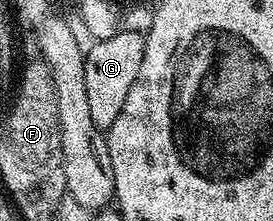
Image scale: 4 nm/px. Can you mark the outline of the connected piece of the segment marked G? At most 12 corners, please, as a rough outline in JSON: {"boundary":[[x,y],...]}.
{"boundary":[[122,28],[85,53],[87,104],[108,131],[143,63],[145,34]]}

